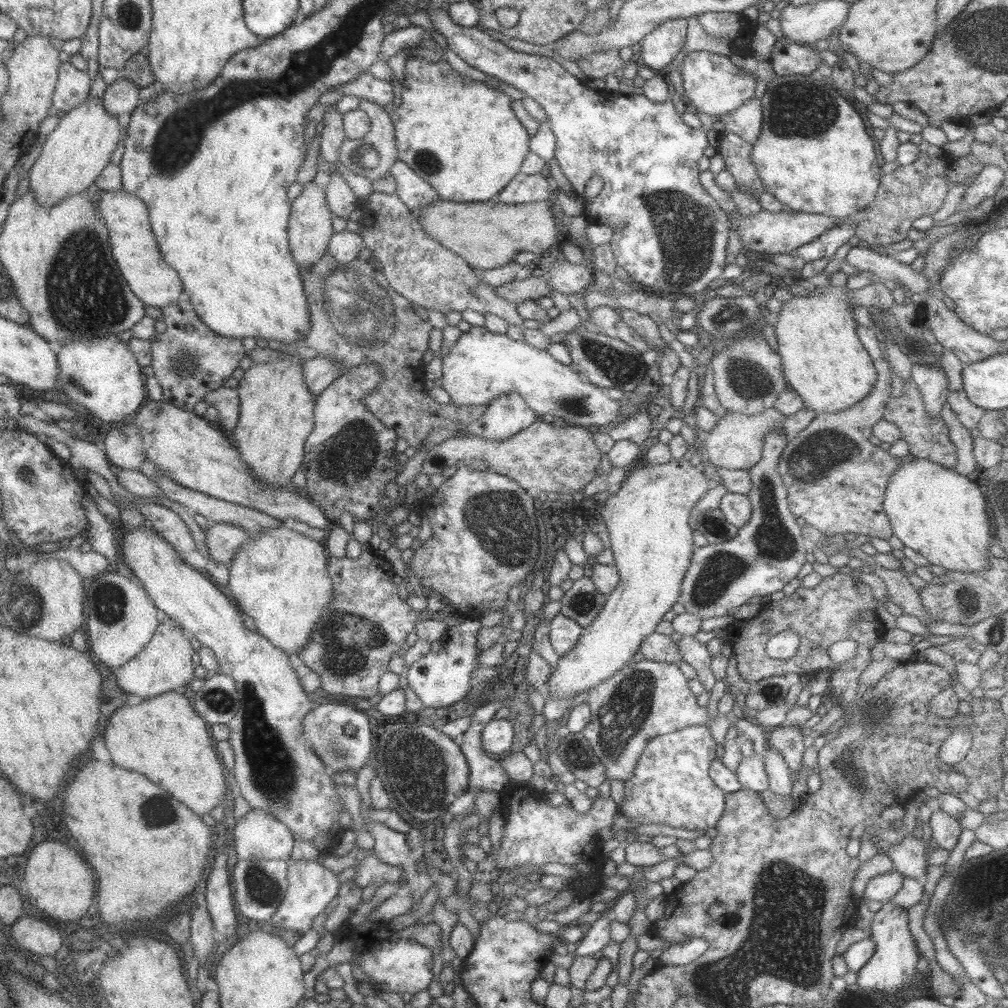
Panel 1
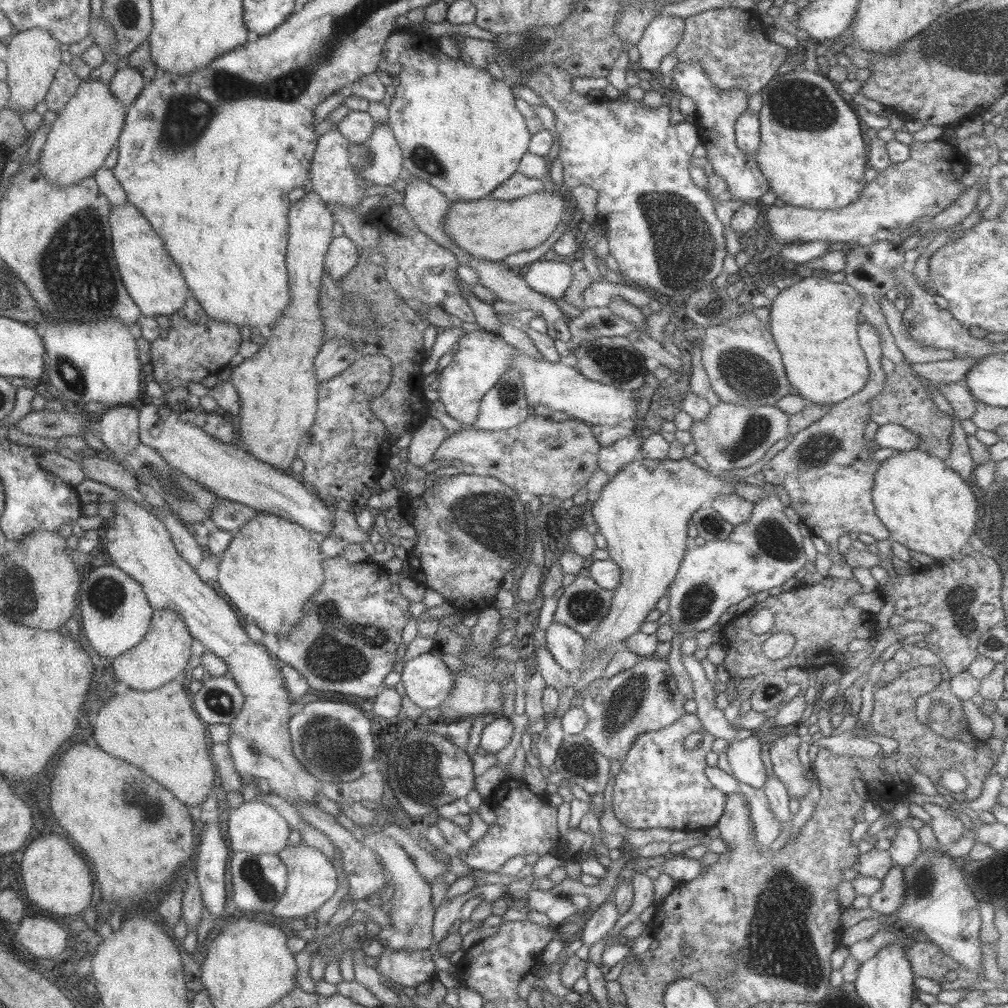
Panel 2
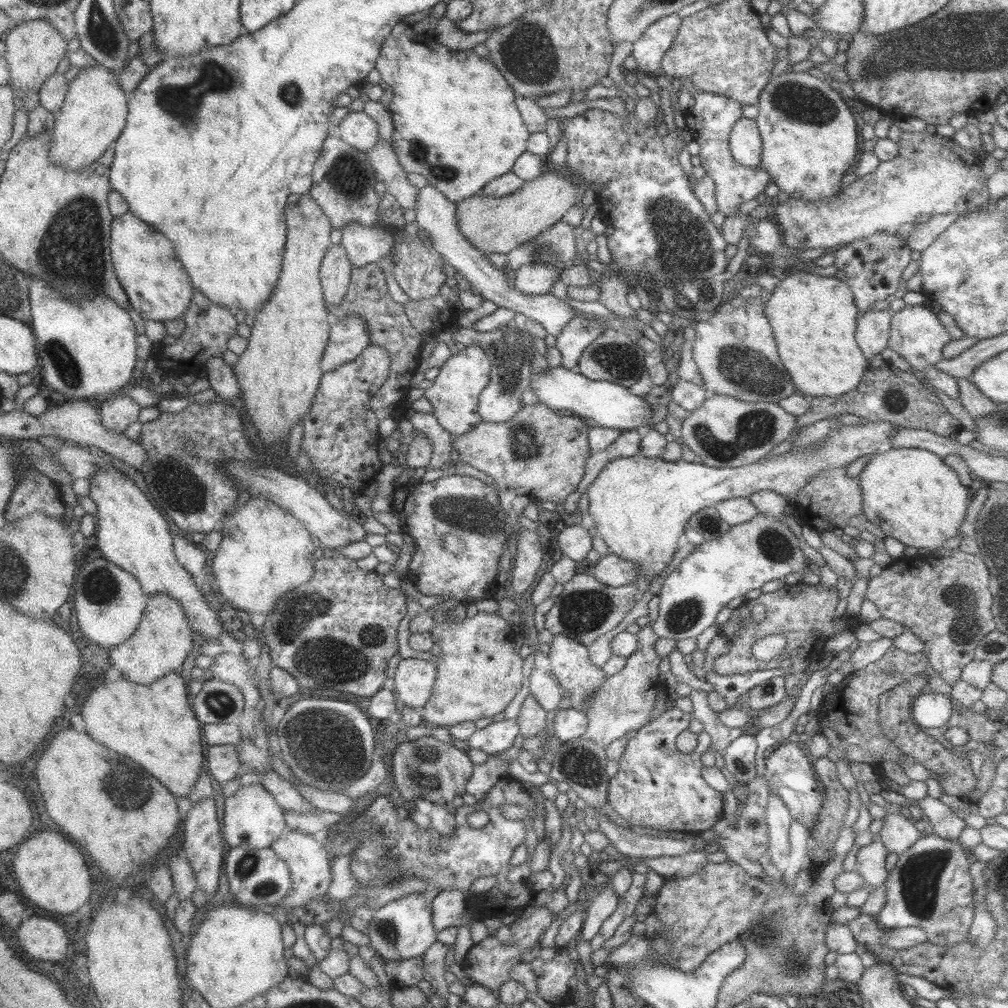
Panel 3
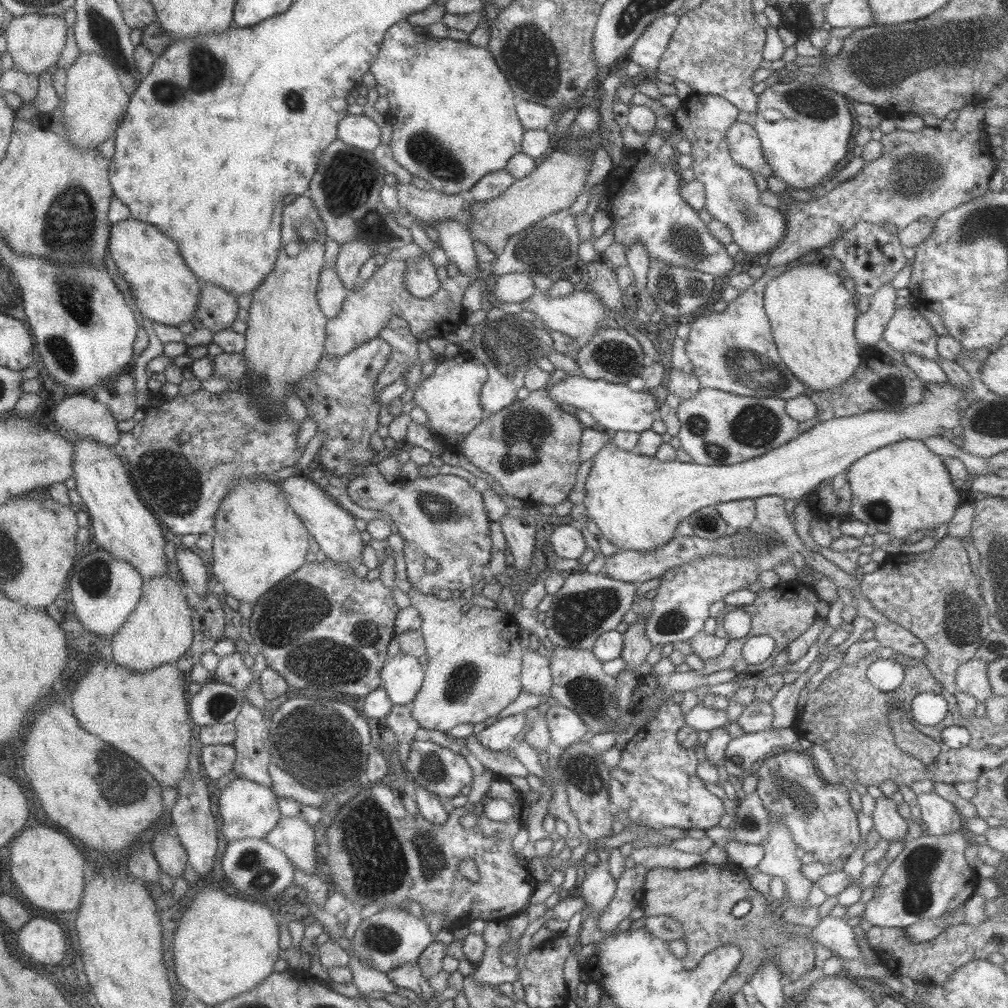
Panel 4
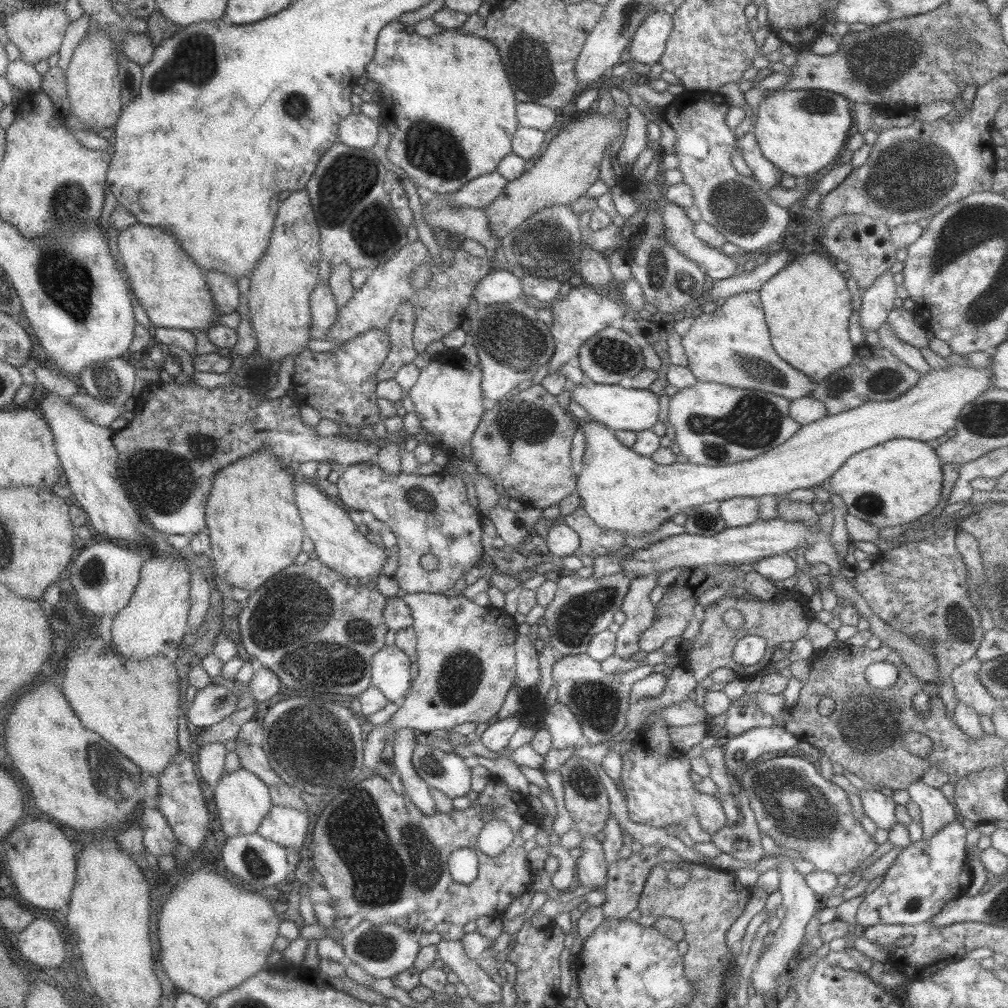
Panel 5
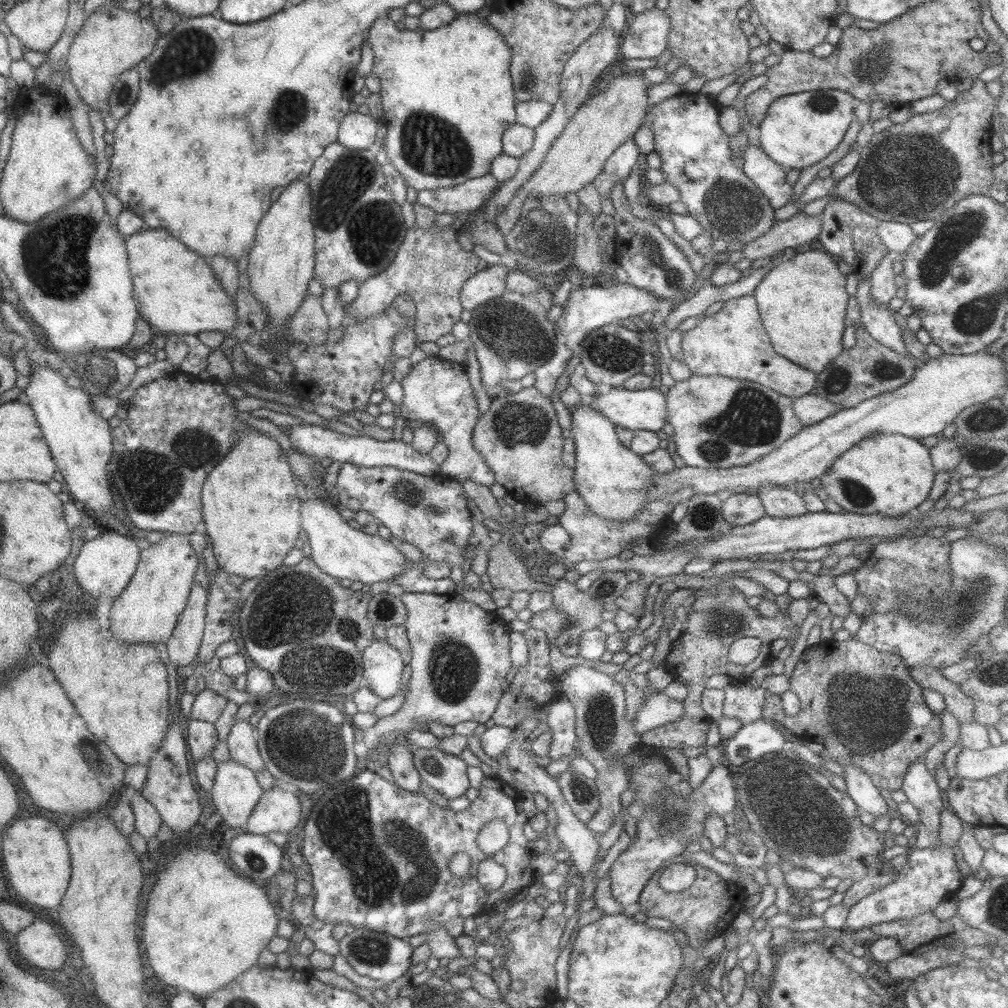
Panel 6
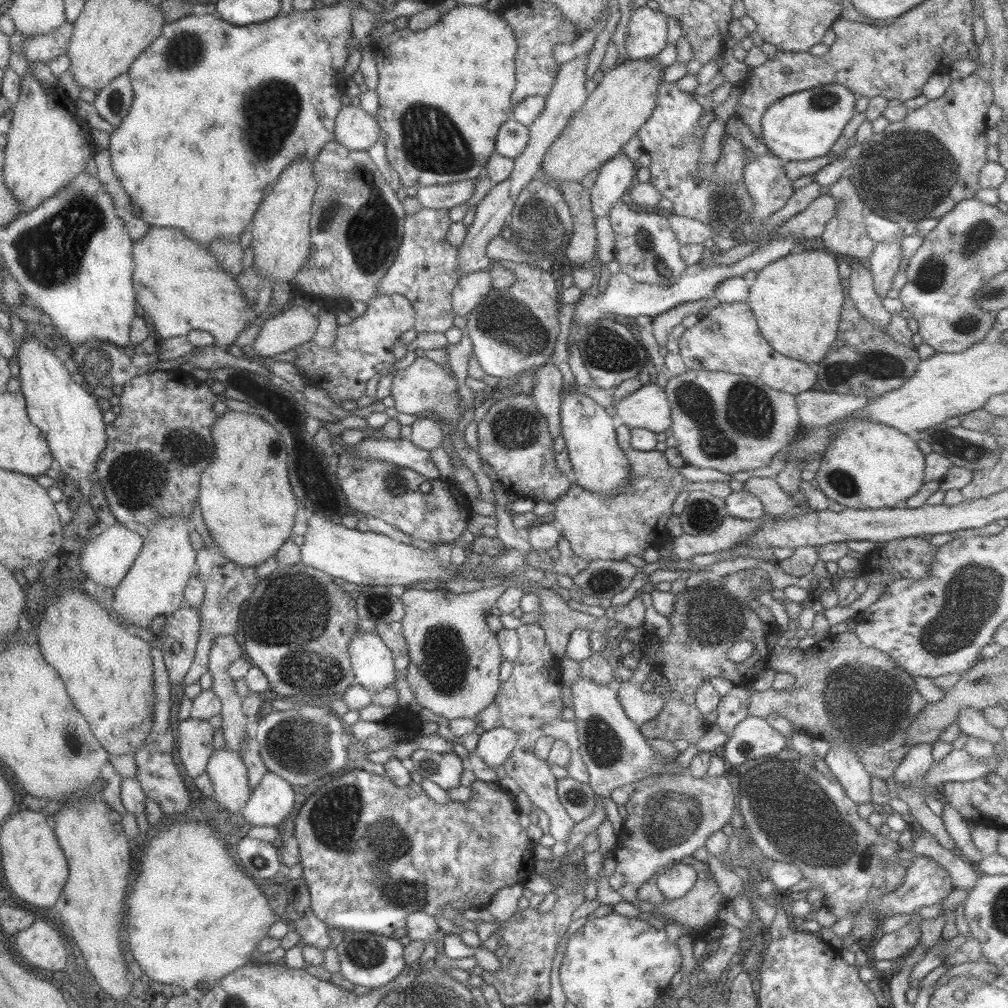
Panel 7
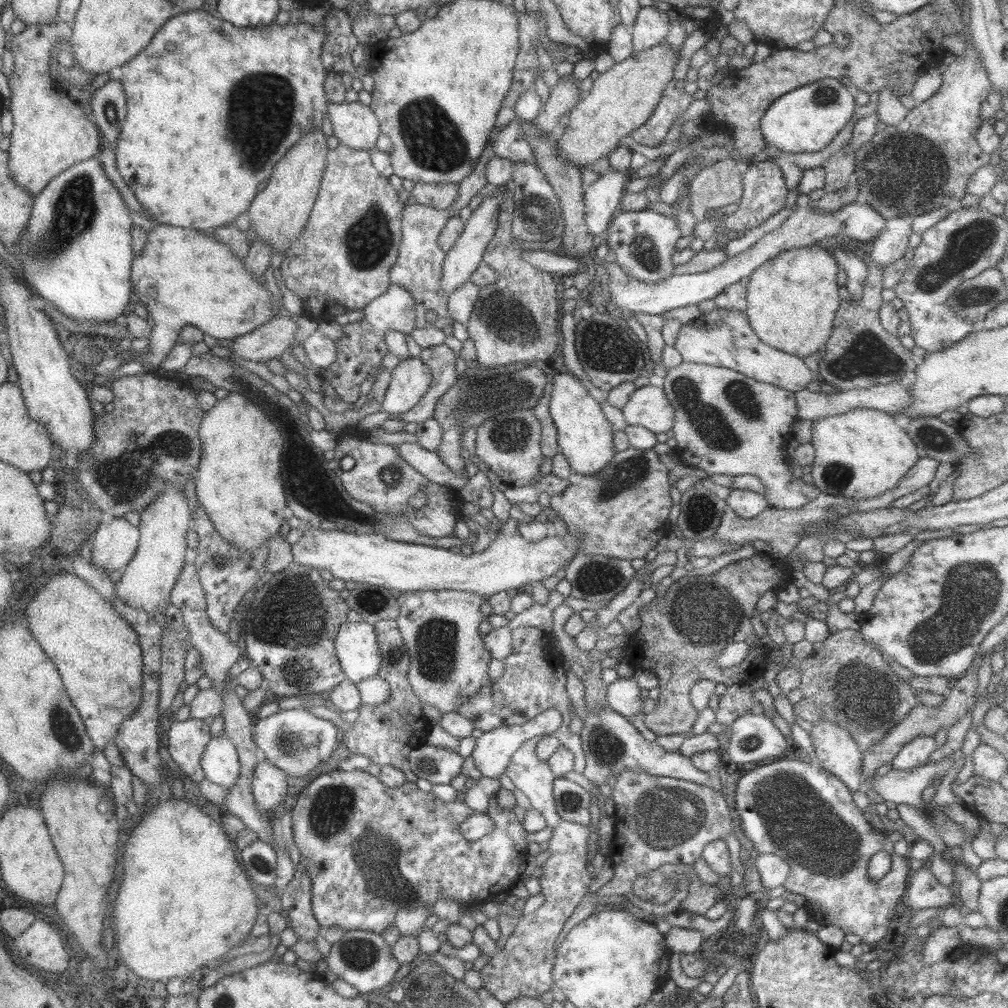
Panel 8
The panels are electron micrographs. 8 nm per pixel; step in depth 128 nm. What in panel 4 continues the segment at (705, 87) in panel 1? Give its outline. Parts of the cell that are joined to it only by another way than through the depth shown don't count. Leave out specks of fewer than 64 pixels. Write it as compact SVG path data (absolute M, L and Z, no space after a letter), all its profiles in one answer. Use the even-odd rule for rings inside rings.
M692 93L685 100L682 100L680 107L673 115L676 121L676 128L680 129L686 139L692 144L693 165L690 167L694 170L696 180L703 184L705 192L704 210L710 213L716 221L724 223L732 231L732 242L741 247L743 253L748 253L755 257L760 257L764 253L774 251L781 240L784 238L786 221L782 208L772 208L763 205L760 202L760 190L756 187L754 176L749 170L738 166L732 160L727 145L727 130L737 121L738 108L726 101L724 98L715 95L702 95Z

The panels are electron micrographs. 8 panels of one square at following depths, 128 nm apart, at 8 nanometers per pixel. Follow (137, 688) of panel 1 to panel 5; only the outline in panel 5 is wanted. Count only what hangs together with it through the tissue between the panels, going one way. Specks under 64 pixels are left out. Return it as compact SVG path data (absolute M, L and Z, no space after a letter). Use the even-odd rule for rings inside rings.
M163 555L144 560L139 581L130 602L114 618L109 643L114 650L128 660L146 660L148 656L162 654L174 657L183 644L183 636L189 627L189 586L191 568L179 555Z

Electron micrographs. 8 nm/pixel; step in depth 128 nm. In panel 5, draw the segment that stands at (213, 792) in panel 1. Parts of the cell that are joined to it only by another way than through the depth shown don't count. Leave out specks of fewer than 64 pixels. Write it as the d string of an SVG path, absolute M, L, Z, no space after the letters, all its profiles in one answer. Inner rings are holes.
M94 636L80 639L78 647L68 653L64 674L64 696L86 730L107 740L116 750L140 767L144 775L158 777L179 753L178 712L180 712L180 675L172 657L162 654L146 660L128 660L120 656L108 638Z

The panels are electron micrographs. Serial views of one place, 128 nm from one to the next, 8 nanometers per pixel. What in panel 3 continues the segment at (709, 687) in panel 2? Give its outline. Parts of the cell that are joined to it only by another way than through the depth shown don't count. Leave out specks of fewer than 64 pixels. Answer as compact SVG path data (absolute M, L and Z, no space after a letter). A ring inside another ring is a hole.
M692 691L689 697L694 709L691 714L704 725L703 731L711 736L710 752L722 753L733 740L743 735L740 728L730 729L718 720L719 713L712 710L712 707L708 704L708 693L706 691Z

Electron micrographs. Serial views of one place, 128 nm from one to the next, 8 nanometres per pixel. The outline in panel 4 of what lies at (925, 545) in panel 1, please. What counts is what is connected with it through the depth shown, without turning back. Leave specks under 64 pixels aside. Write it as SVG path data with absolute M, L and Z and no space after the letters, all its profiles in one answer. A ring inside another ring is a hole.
M907 440L884 446L848 468L846 480L852 492L850 518L867 524L867 534L886 532L891 538L908 538L922 530L931 535L938 526L952 520L959 508L960 496L952 486L944 462L924 442Z

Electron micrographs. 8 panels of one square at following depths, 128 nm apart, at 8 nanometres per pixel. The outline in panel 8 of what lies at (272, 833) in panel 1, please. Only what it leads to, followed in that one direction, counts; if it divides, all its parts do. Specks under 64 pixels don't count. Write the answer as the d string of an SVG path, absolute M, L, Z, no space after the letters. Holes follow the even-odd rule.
M223 733L210 739L201 756L201 766L208 782L216 783L226 792L240 776L240 763L236 747Z

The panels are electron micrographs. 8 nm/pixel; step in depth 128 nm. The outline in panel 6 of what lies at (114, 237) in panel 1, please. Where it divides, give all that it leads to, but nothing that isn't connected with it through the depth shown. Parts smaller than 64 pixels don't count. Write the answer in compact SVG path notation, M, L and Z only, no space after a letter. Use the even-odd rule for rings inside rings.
M148 229L125 238L138 312L159 334L197 335L220 331L230 336L236 326L234 300L220 286L204 258L194 254L166 230Z

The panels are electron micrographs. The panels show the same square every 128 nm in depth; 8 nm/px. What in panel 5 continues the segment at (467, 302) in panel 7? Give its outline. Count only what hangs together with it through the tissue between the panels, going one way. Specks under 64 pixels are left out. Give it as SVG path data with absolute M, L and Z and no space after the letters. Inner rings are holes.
M498 269L490 271L473 290L474 298L480 305L504 304L523 296L523 284L510 271Z

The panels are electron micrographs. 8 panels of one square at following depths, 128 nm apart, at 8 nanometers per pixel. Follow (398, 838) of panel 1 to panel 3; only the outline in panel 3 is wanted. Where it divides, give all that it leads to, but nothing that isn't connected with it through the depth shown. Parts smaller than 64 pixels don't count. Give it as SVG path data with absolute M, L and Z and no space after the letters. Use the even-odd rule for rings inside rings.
M419 886L413 893L390 901L383 908L374 911L373 914L367 935L370 938L370 946L385 961L416 958L437 942L438 932L432 926L431 909L430 906L426 906L423 889Z

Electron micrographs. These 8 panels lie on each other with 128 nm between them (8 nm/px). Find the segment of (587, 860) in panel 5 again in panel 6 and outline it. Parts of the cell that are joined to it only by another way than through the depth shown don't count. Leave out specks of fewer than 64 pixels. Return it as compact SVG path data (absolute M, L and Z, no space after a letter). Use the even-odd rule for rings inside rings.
M529 627L522 633L526 639L529 657L528 662L519 668L512 683L508 685L507 690L499 700L496 711L492 716L492 722L496 726L504 726L513 730L513 739L507 749L508 766L518 783L522 783L526 790L533 794L542 793L550 804L556 808L557 825L555 836L558 836L560 842L564 844L565 850L570 852L568 861L574 864L580 874L586 874L593 870L596 862L600 858L600 838L596 838L595 832L590 830L573 812L571 806L564 800L556 778L551 777L545 767L542 767L531 759L531 742L549 730L547 716L550 706L552 706L560 696L560 692L554 687L554 675L549 667L549 650L547 634L543 630Z

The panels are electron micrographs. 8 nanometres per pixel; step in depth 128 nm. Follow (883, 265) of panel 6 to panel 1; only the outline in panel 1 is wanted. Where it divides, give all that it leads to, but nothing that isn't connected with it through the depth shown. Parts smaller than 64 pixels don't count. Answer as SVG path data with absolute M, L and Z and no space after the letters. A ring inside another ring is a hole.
M858 324L857 335L877 372L871 393L842 412L816 414L808 427L787 442L784 453L780 455L778 474L787 491L790 512L796 518L805 520L806 525L831 537L855 534L863 539L889 539L893 528L882 508L888 479L915 457L909 453L902 458L892 458L892 454L872 442L872 430L883 418L891 397L892 371L889 362L884 359L882 339L876 329Z

